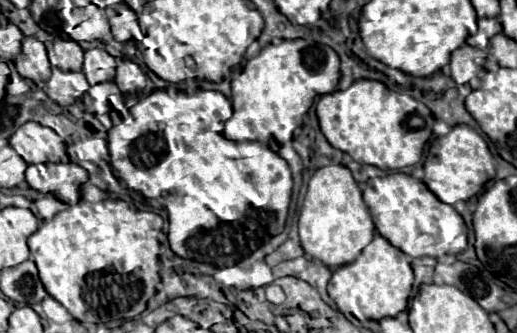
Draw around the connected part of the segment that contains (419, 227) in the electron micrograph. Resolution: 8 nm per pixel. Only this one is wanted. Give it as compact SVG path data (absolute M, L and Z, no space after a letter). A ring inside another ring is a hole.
M395 172L369 180L363 184L363 200L373 216L377 232L411 258L441 258L445 254L459 254L467 248L467 226L463 218L453 206L439 202L421 180L409 174Z

